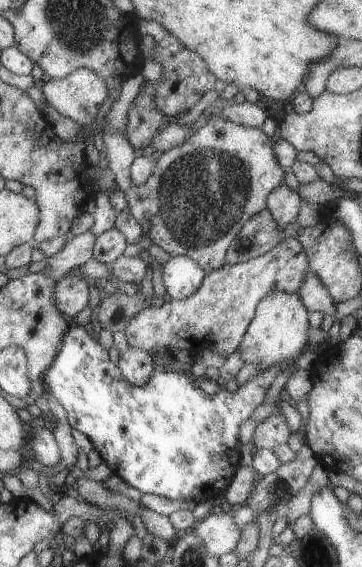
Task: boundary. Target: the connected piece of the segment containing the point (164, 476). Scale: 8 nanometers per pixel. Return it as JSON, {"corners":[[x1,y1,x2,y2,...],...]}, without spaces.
{"corners":[[76,324,71,326,71,329,66,333,61,348,59,348,58,355,54,357,53,363,50,367,46,369,45,373,42,375,42,382,44,385,45,396,48,401,53,398,59,405,65,410,66,418,71,429,77,429,79,433,83,433,87,439,92,443,93,449,97,450,97,453,105,460,106,466,115,474,119,479,122,479,140,491,141,494,155,494,156,496,163,496,170,500,177,500,180,502,186,502,191,500,192,502,205,502,210,501,213,498,219,497,220,494,223,494,225,489,227,489,230,479,233,477,233,471,235,471,235,463,239,464,239,449,241,449,241,443,239,443,239,425,249,419,249,415,253,413,253,409,263,401,263,395,267,391,271,382,281,371,287,371,292,365,295,365,295,362,299,360,299,357,305,356,305,351,310,348,308,343,305,348,302,349,302,352,299,352,299,356,295,356,290,360,280,361,278,364,275,364,274,367,267,368,258,374,255,373,254,376,251,376,249,379,244,381,235,391,229,392,226,389,221,388,216,394,206,394,197,387,196,383,191,381,191,377,187,375,187,371,179,369,177,364,167,367,161,367,155,365,149,374,149,379,147,383,142,386,134,386,130,383,127,383,122,378,120,374,120,369,118,365,109,359,107,356,108,351,93,337,93,333,90,331,89,327,86,325]]}

